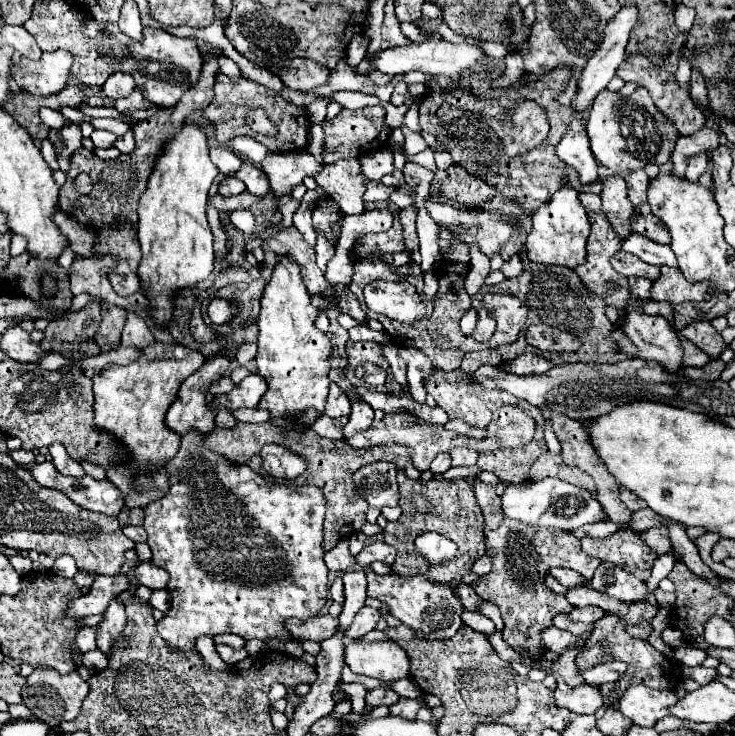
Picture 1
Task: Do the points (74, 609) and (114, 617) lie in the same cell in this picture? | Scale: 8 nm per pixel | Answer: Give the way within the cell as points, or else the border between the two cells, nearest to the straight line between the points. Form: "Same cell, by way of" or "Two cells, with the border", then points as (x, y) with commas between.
Two cells, with the border (103, 615), (103, 612), (107, 611), (108, 605), (111, 603), (111, 600), (118, 599)

